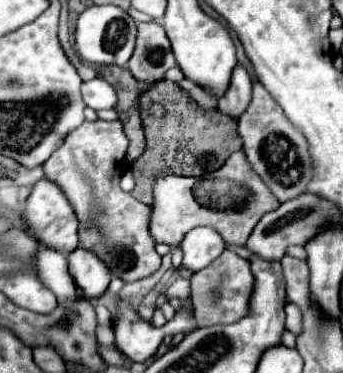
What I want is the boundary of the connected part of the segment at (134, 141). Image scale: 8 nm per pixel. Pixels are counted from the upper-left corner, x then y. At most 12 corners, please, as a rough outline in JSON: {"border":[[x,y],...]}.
{"border":[[99,67],[119,95],[117,113],[129,137],[127,163],[145,151],[139,117],[141,89],[129,69]]}

